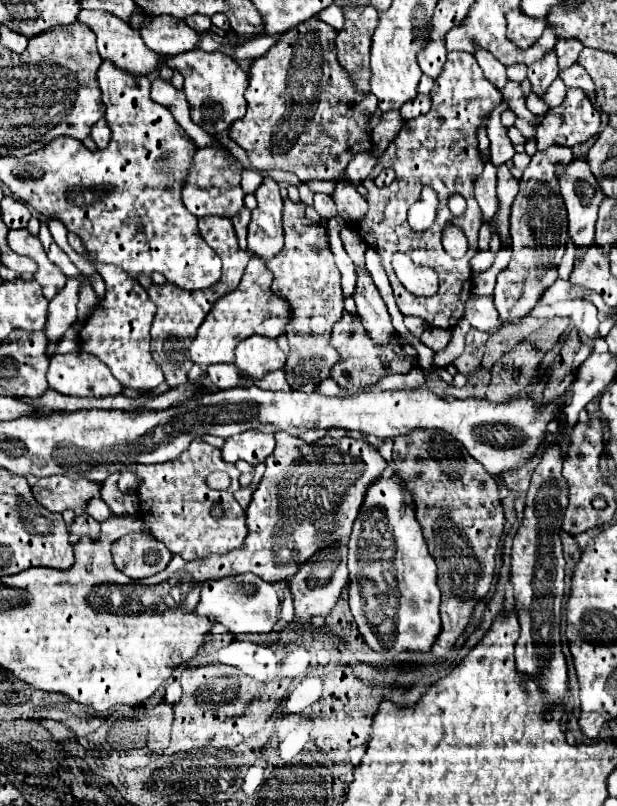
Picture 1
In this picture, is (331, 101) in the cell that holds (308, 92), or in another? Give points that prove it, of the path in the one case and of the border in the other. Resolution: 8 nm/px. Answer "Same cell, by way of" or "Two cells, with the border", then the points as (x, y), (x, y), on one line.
Same cell, by way of (332, 99)

